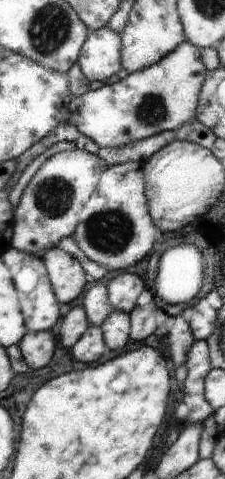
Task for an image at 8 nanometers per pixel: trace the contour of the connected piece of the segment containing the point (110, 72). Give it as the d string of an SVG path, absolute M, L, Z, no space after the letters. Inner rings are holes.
M109 26L93 32L81 52L79 66L89 82L113 82L123 68L123 36Z

